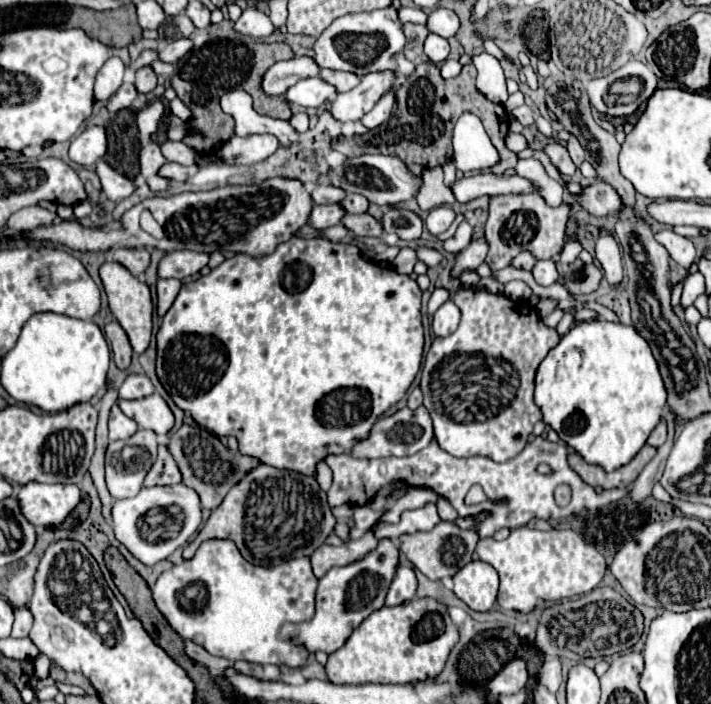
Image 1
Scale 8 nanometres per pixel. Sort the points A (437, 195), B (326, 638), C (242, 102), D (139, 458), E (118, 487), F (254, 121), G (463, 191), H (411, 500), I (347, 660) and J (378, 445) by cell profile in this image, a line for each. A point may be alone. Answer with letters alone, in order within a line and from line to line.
A
B
C F
D E
G
H
I
J

